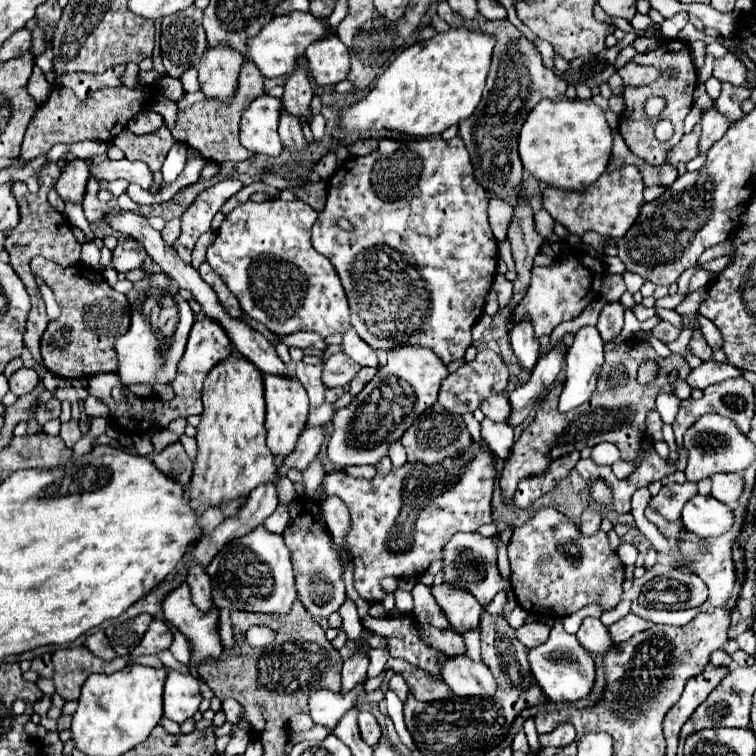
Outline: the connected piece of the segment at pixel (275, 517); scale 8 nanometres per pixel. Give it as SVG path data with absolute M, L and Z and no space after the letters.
M232 352L218 362L204 378L204 412L198 426L198 458L194 464L194 476L188 486L190 500L208 502L218 506L220 500L234 500L236 496L248 496L248 492L260 484L276 484L279 503L264 527L272 533L282 534L289 520L288 506L298 496L293 483L286 476L278 476L274 456L266 446L264 428L264 380L262 372L248 362L242 354Z

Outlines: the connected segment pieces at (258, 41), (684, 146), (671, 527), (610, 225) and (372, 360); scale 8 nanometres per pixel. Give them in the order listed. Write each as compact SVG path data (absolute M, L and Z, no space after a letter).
M292 12L284 16L274 16L256 36L250 36L246 40L244 58L254 62L264 78L278 78L284 74L292 74L296 68L296 58L304 54L308 44L328 34L330 30L326 28L326 24L322 20L316 20L310 12Z
M696 124L692 128L690 134L686 134L670 152L668 152L668 164L676 166L678 162L690 162L692 158L696 158L700 152L698 152L698 142L700 142L700 134L702 134L702 128L700 124Z
M650 507L646 508L645 516L649 521L653 522L658 528L660 528L660 532L662 532L666 538L676 541L681 538L681 530L684 526L680 519L675 522L669 522Z
M624 166L620 170L606 172L604 176L600 176L600 180L596 180L596 184L592 184L580 192L546 188L542 206L550 212L550 216L556 222L564 224L570 234L582 236L584 232L592 230L592 232L618 240L628 232L628 228L634 224L636 216L640 214L640 208L644 204L642 190L644 190L644 182L642 182L642 174L638 172L638 168Z
M354 328L344 332L342 346L344 346L344 352L360 366L380 366L376 352L372 352L372 348L368 348L368 344L360 336L356 336Z

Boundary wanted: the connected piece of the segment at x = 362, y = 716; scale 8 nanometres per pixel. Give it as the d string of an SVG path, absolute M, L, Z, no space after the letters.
M360 710L360 714L358 714L358 730L360 730L362 740L368 746L376 746L378 740L380 740L380 736L382 736L376 718L370 712L364 712L364 710Z

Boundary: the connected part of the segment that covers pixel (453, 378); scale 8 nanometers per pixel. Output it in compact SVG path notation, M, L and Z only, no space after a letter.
M480 350L476 354L476 358L472 362L466 362L462 368L458 368L454 374L448 374L442 380L440 386L440 394L438 394L438 402L454 412L454 414L464 414L464 412L474 412L482 400L486 400L492 394L500 394L506 390L510 380L508 374L508 366L504 364L504 360L500 358L500 354L492 352L492 350Z

